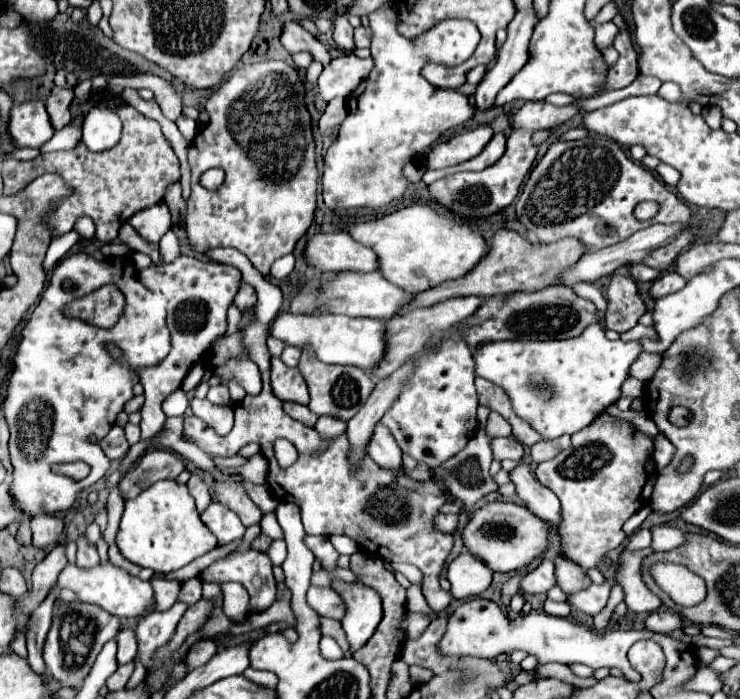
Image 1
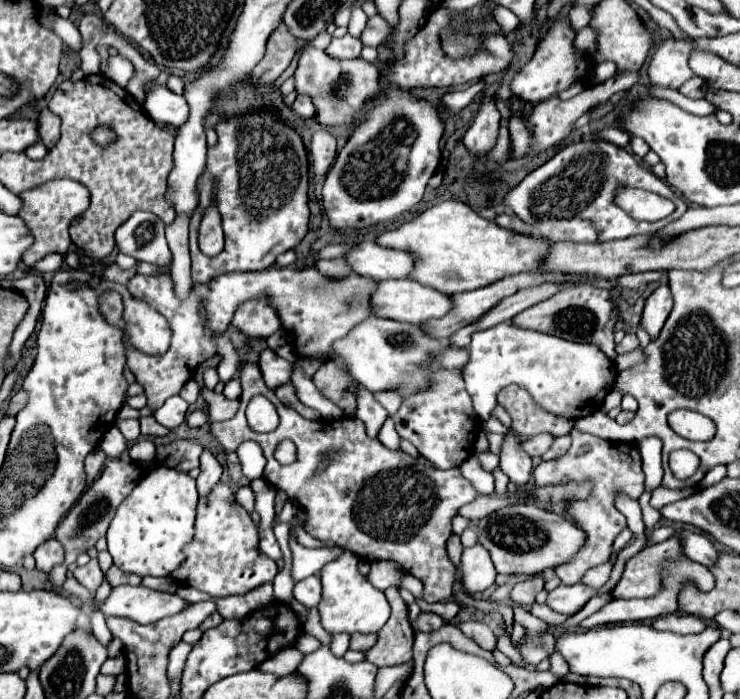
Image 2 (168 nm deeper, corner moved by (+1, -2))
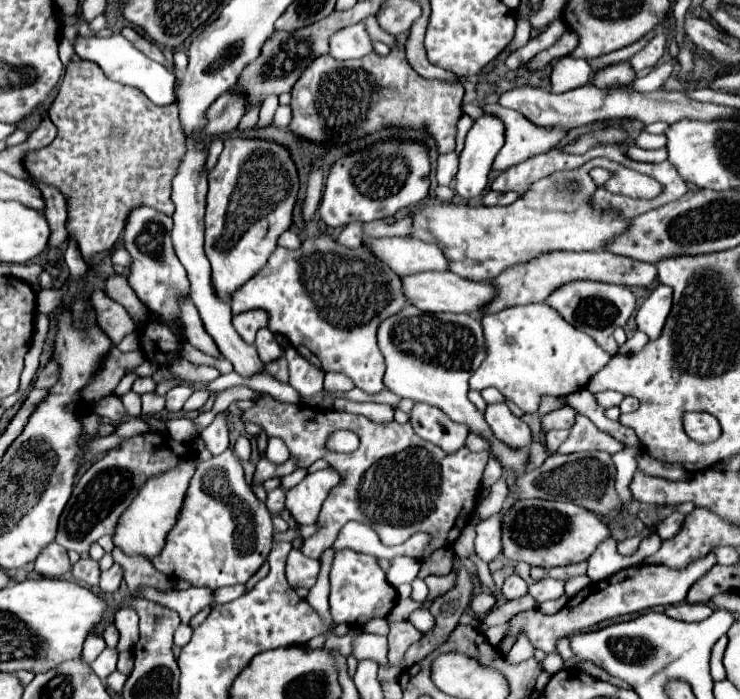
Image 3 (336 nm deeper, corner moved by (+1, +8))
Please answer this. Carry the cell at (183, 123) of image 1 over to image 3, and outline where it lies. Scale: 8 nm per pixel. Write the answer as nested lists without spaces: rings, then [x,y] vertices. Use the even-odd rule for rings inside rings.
[[[77,34],[73,50],[75,50],[77,56],[81,56],[81,60],[89,60],[89,62],[99,64],[99,68],[111,80],[115,80],[119,84],[139,88],[157,106],[167,106],[167,104],[173,104],[177,100],[175,98],[175,74],[171,70],[167,70],[163,64],[147,58],[129,40],[125,40],[121,34],[113,34],[109,38],[97,38],[97,36],[87,38],[87,36]]]

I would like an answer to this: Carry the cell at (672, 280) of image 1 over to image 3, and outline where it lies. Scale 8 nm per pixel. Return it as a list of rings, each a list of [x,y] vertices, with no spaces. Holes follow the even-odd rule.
[[[659,284],[637,310],[635,320],[639,330],[645,332],[651,340],[655,340],[661,334],[669,308],[671,308],[671,288],[665,284]]]

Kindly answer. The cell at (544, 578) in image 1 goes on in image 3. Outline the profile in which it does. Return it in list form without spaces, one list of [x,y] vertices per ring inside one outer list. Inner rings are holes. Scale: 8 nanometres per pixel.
[[[517,574],[509,576],[509,578],[505,580],[505,584],[503,584],[503,594],[505,594],[507,600],[525,596],[525,594],[527,594],[527,584],[525,584],[525,580],[523,580],[521,576],[517,576]]]

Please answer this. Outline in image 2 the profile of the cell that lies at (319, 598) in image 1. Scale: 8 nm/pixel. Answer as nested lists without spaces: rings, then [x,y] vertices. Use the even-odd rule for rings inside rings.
[[[309,576],[301,582],[295,584],[295,600],[301,602],[303,606],[317,606],[321,602],[321,580],[319,576]]]

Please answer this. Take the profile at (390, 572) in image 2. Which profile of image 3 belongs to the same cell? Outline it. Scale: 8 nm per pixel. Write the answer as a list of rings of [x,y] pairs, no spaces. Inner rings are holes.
[[[397,556],[391,560],[391,566],[387,570],[387,582],[391,586],[399,586],[405,582],[413,582],[413,578],[417,576],[417,570],[421,568],[421,562],[409,556]]]

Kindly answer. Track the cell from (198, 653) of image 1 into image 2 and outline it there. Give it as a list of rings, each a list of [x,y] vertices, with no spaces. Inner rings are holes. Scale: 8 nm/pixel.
[[[179,642],[179,644],[173,646],[171,656],[169,656],[169,668],[167,668],[169,678],[179,678],[181,676],[181,668],[183,668],[189,652],[191,652],[191,646],[187,642]]]

